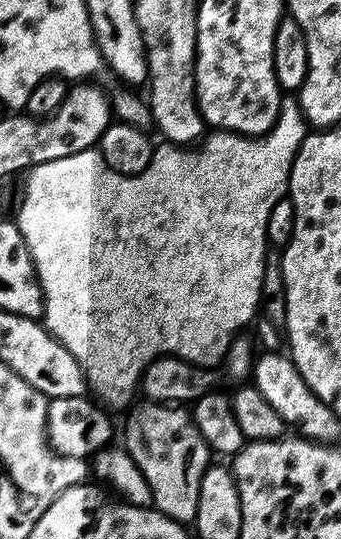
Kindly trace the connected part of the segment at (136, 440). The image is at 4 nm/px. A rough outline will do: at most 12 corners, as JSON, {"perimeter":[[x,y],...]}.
{"perimeter":[[141,400],[123,449],[155,509],[192,523],[209,446],[184,405]]}

